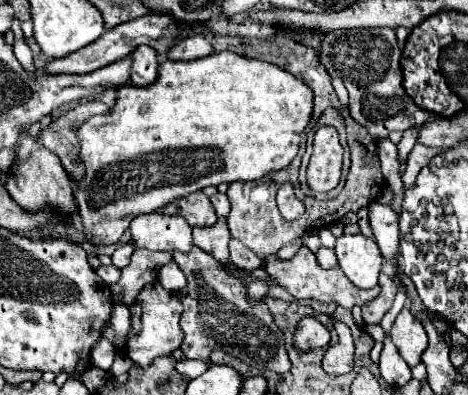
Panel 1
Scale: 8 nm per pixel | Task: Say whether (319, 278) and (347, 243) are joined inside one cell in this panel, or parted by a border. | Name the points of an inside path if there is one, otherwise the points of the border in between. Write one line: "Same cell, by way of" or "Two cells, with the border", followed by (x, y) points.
Two cells, with the border (339, 267), (343, 270), (343, 273), (353, 282), (353, 285), (358, 286), (358, 288), (370, 289), (375, 288), (377, 285), (379, 285)

